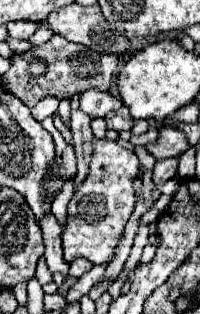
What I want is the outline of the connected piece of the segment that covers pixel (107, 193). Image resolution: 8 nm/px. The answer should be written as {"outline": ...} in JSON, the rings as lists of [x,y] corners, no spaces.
{"outline":[[[94,138],[90,174],[86,182],[78,186],[68,204],[66,228],[62,234],[64,258],[68,264],[76,258],[86,258],[92,264],[110,264],[114,260],[118,242],[124,234],[124,226],[136,206],[132,180],[138,176],[138,166],[140,162],[134,152],[122,148],[118,142]]]}

